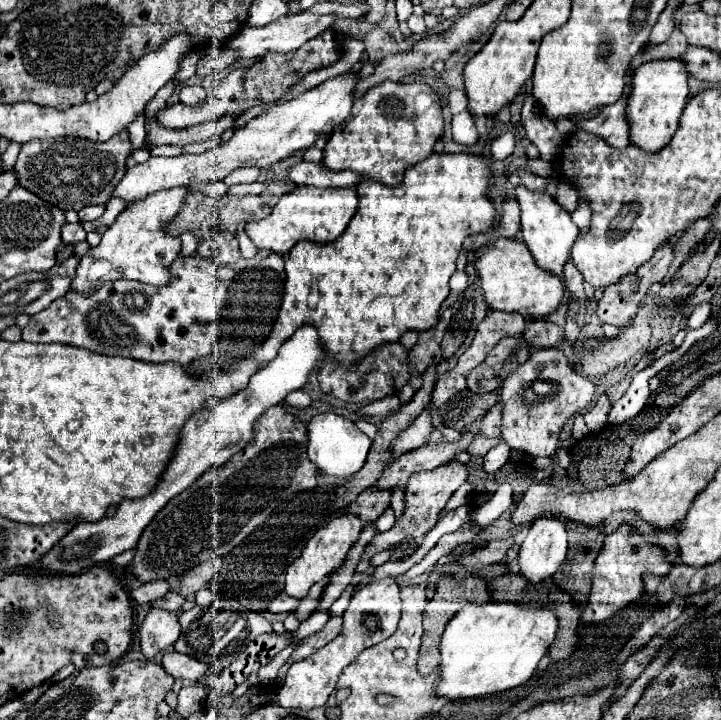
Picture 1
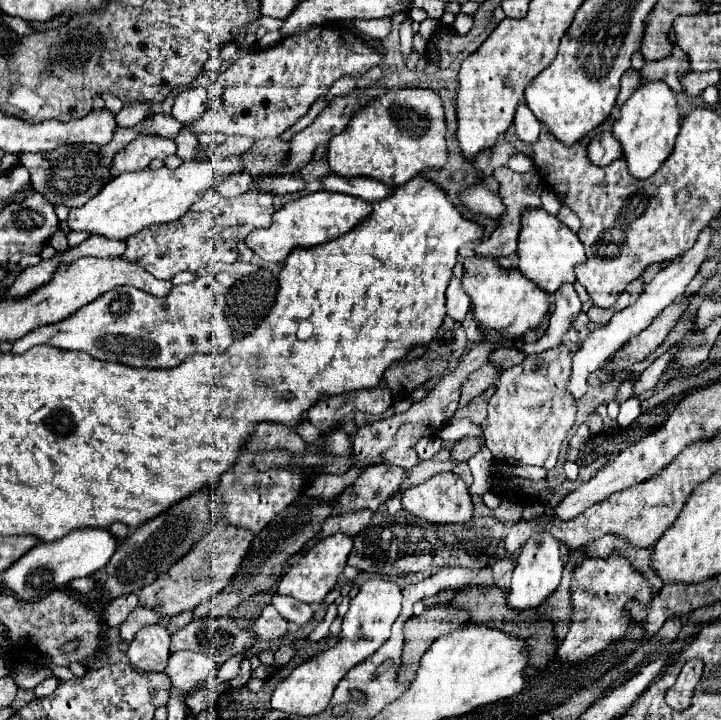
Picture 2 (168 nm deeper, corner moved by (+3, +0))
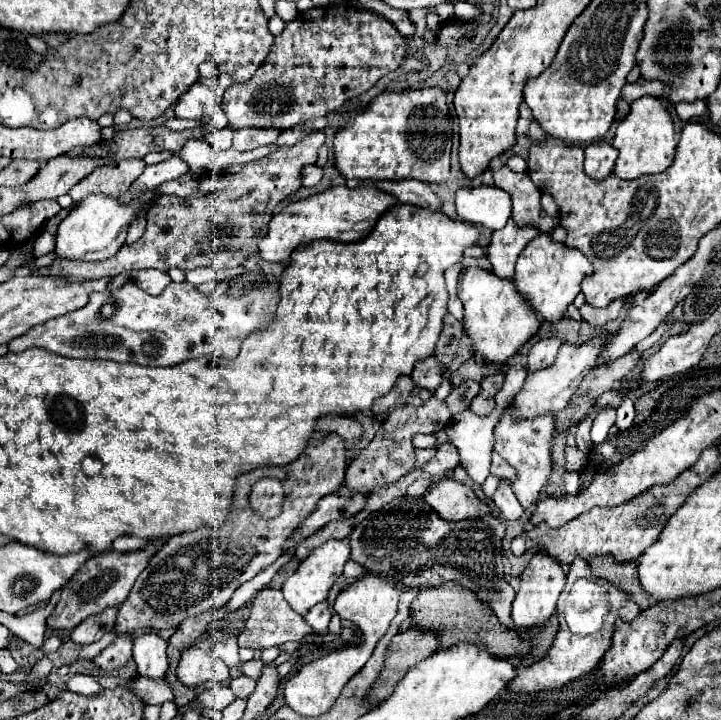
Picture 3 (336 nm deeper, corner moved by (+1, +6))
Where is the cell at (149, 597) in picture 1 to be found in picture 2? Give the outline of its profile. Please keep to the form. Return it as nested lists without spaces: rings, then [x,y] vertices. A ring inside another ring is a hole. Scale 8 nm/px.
[[[135,592],[127,594],[127,596],[121,596],[121,598],[115,598],[107,606],[107,610],[103,612],[103,620],[109,626],[119,626],[129,616],[129,612],[133,612],[137,608],[137,602],[139,602],[139,596]]]

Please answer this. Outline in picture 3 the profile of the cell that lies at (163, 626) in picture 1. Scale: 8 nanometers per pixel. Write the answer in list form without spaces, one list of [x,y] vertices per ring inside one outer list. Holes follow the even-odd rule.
[[[145,632],[133,642],[133,660],[137,664],[137,674],[145,678],[163,678],[167,672],[167,642],[155,632]]]

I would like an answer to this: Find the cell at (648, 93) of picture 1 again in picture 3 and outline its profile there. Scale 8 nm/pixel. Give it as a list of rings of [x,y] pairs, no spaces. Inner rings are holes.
[[[639,98],[631,104],[631,112],[619,122],[613,146],[619,150],[613,174],[621,180],[637,180],[643,174],[659,174],[673,164],[677,134],[665,106],[659,98]]]

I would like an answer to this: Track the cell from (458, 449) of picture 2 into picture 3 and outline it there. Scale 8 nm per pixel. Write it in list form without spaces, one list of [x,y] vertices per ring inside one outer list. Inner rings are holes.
[[[445,442],[437,446],[437,454],[421,470],[433,478],[441,478],[445,472],[453,470],[455,466],[459,466],[459,454],[455,446],[451,446],[451,442]]]

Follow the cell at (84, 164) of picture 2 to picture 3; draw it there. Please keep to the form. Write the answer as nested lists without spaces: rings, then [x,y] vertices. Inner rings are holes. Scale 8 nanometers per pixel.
[[[171,118],[167,120],[167,128],[169,130],[187,130],[187,128],[195,128],[201,120],[179,120],[179,118]]]

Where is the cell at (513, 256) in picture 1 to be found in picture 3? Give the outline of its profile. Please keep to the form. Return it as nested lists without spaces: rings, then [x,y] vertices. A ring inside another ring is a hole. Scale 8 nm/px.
[[[465,268],[459,276],[459,300],[463,302],[463,328],[471,340],[471,350],[487,364],[505,364],[519,348],[537,334],[541,322],[531,314],[531,306],[519,298],[515,282],[503,282],[481,268]]]

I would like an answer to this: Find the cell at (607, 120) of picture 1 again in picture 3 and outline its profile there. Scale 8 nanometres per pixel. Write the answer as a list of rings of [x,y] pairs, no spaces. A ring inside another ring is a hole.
[[[599,142],[585,148],[585,174],[593,180],[605,180],[615,166],[615,148],[611,144]]]

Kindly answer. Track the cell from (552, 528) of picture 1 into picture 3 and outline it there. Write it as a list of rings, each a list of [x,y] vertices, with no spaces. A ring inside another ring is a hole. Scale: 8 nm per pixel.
[[[543,552],[535,554],[531,558],[531,564],[527,566],[527,570],[521,574],[519,586],[521,588],[513,600],[513,612],[511,612],[515,626],[523,628],[523,630],[545,626],[557,610],[557,600],[559,600],[559,594],[563,592],[563,586],[565,586],[565,574],[563,574],[561,566],[555,560],[551,560],[551,556],[547,556]]]

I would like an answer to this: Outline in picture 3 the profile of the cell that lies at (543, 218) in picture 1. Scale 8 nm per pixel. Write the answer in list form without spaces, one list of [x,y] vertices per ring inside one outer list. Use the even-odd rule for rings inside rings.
[[[539,234],[539,238],[533,238],[519,254],[513,280],[517,292],[531,304],[533,312],[541,320],[555,324],[565,316],[567,306],[575,300],[575,296],[581,290],[579,288],[581,280],[587,278],[589,274],[591,274],[591,262],[587,262],[583,254],[579,254],[577,250],[567,250],[559,242],[553,242],[549,234]]]

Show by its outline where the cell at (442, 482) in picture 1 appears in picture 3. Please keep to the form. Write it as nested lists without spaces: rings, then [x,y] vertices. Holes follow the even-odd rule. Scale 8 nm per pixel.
[[[443,478],[433,484],[423,500],[447,522],[493,514],[493,510],[483,504],[469,486],[459,484],[453,478]]]

